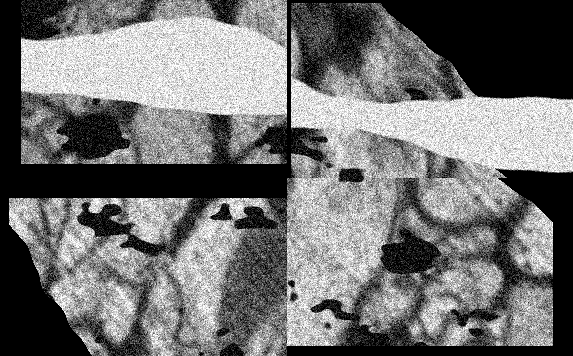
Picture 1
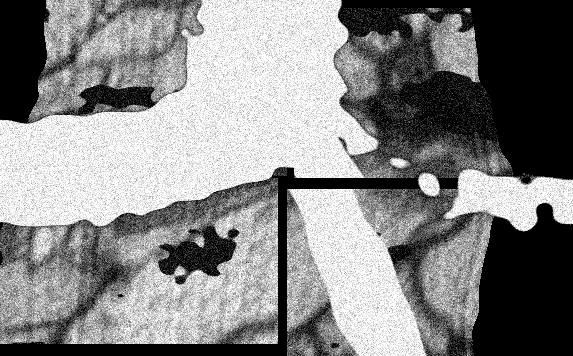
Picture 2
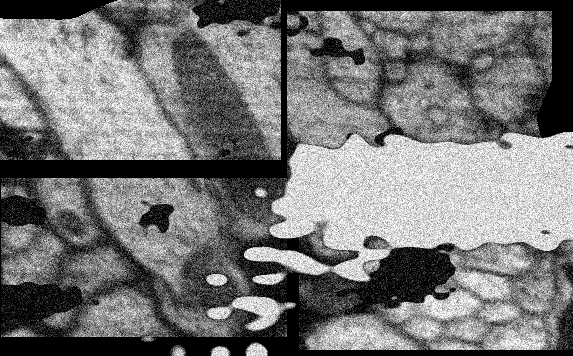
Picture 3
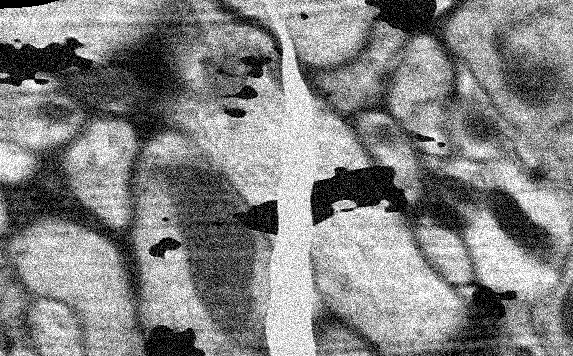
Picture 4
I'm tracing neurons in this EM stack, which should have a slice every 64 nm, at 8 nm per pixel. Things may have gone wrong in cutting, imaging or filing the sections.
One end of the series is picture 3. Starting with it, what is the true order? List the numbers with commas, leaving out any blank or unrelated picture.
3, 2, 4, 1

